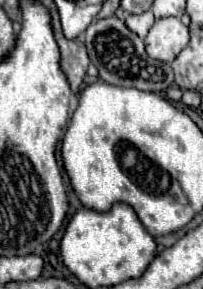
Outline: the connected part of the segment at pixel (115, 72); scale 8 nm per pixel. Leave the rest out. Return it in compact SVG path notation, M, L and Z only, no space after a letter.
M116 16L94 20L86 28L84 34L86 34L86 50L90 56L90 62L98 68L100 78L104 82L122 86L122 88L138 88L138 90L146 90L146 92L162 92L174 82L172 66L166 62L160 62L160 60L152 60L144 52L142 38L138 38L138 34L134 34L124 24L124 20L120 20Z

